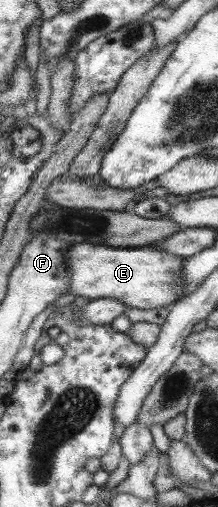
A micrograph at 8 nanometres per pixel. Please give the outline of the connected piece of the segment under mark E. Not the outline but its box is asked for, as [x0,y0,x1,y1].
[66,243,185,310]

